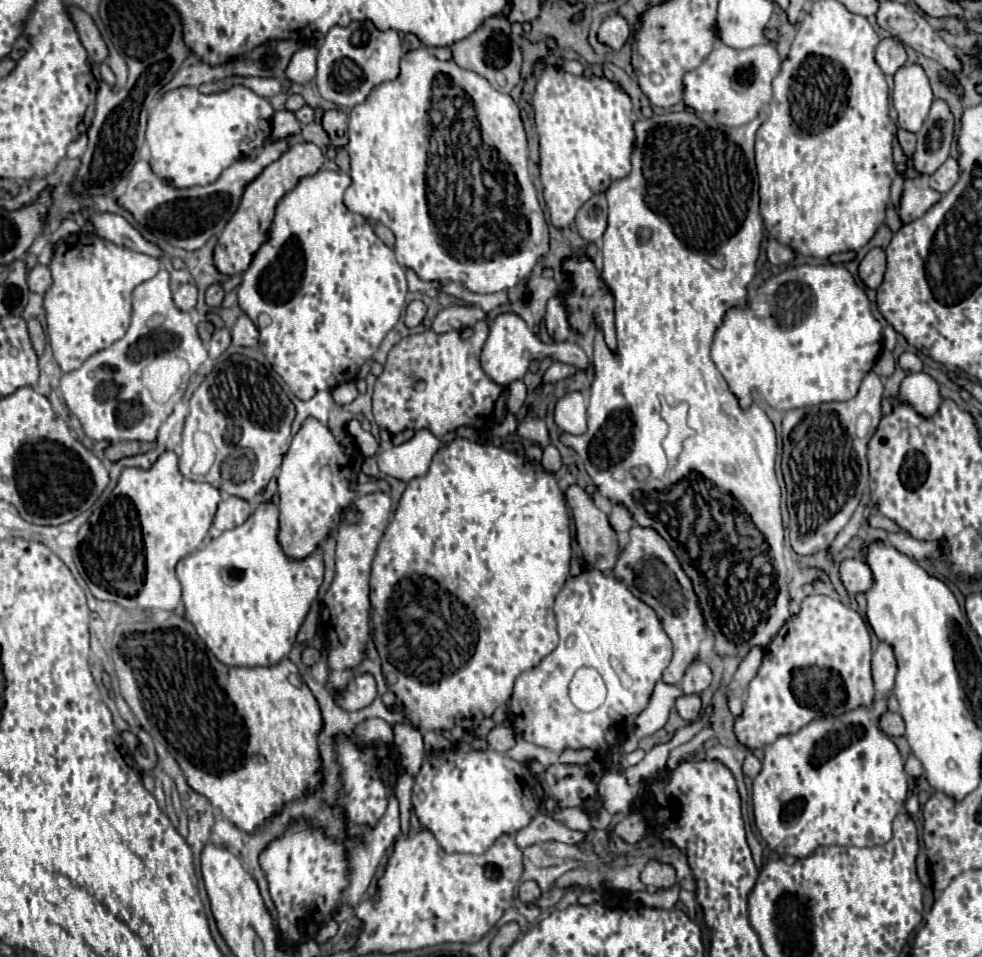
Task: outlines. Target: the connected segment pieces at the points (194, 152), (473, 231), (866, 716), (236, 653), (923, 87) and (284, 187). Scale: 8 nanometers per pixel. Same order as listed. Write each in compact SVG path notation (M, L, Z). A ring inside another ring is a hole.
M232 85L220 93L200 93L198 87L178 87L166 91L158 103L150 111L146 143L150 149L150 167L158 177L170 181L176 189L188 189L194 185L210 185L214 183L224 169L228 169L238 157L252 153L254 149L262 149L264 141L272 133L272 115L274 107L252 89L244 85Z
M426 47L408 51L400 61L400 75L394 81L384 81L382 85L378 85L378 89L374 89L374 93L370 93L370 97L362 105L356 105L350 111L348 139L350 141L346 149L350 153L352 185L344 193L346 209L362 215L368 221L378 221L386 225L396 237L396 243L394 243L396 261L404 269L412 269L422 281L438 281L438 283L458 281L472 293L496 293L496 291L512 289L522 279L526 279L530 271L534 269L536 261L548 251L548 227L546 227L546 233L542 229L542 239L536 239L530 229L532 217L542 215L542 209L540 209L536 189L528 171L528 141L526 141L526 131L520 117L520 107L514 101L514 109L512 109L512 97L496 91L482 75L474 71L466 71L452 61L440 61Z
M876 705L858 707L858 709L852 709L852 711L842 713L838 717L814 719L814 721L810 721L814 725L806 725L798 733L792 733L792 735L782 735L772 745L764 747L762 771L758 773L758 777L754 779L754 785L752 785L754 787L752 801L754 801L756 827L772 851L776 851L782 857L802 859L802 857L810 857L810 853L814 853L818 847L824 847L824 845L838 845L840 843L840 845L856 845L856 847L874 847L874 845L886 845L892 839L892 821L898 815L898 811L904 807L906 797L908 797L908 777L904 771L904 759L900 757L898 747L880 729L880 717L882 717L882 711Z
M262 503L258 505L258 509L248 517L248 521L236 529L230 529L230 531L220 531L214 527L214 521L209 529L207 540L204 540L201 545L202 549L198 549L196 553L188 555L186 559L182 559L178 565L176 565L176 575L178 575L178 581L182 585L182 601L184 601L184 607L186 607L186 619L194 625L196 633L202 637L202 641L208 645L208 649L216 655L216 659L220 663L224 663L226 667L268 667L268 665L276 665L280 659L284 659L292 645L296 643L296 633L306 617L306 613L310 611L310 605L312 601L318 597L318 589L322 585L322 575L324 575L324 561L322 561L322 549L314 551L310 557L306 557L304 561L292 561L288 559L284 553L282 553L282 547L278 545L276 541L276 535L278 535L278 507L274 503Z
M904 65L896 71L892 99L898 111L898 127L918 133L932 105L932 89L920 65Z
M296 141L296 143L290 145L290 149L278 161L270 163L246 187L238 211L226 223L226 229L220 235L220 239L216 243L216 249L214 249L214 263L216 263L220 273L224 273L224 275L238 275L238 273L244 273L250 267L256 251L268 241L278 201L288 191L292 191L302 177L308 177L308 175L314 175L316 171L320 171L324 167L324 163L326 163L326 157L324 157L324 153L322 153L322 149L318 145L308 143L308 141Z

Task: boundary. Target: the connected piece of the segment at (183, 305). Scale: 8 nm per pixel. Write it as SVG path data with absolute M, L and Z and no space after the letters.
M184 283L174 291L174 303L178 309L182 311L190 311L192 307L196 307L196 299L198 299L198 289L196 285Z

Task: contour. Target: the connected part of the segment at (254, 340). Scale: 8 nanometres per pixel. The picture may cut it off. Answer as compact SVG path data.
M242 313L232 327L232 343L244 345L244 347L258 345L258 327L250 321L250 317L246 313Z

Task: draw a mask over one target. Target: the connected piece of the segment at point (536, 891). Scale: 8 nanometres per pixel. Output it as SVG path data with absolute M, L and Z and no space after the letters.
M524 881L520 885L520 901L522 903L536 903L540 899L540 887L536 881Z

